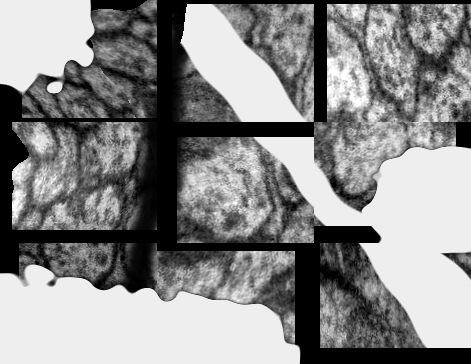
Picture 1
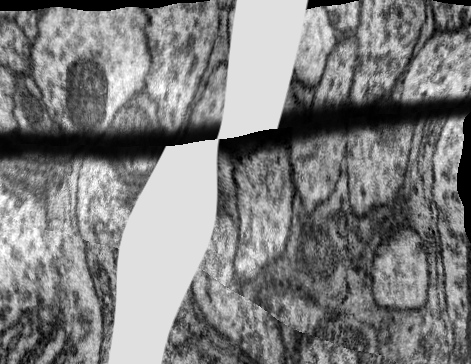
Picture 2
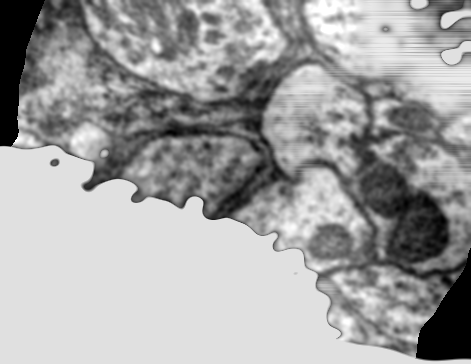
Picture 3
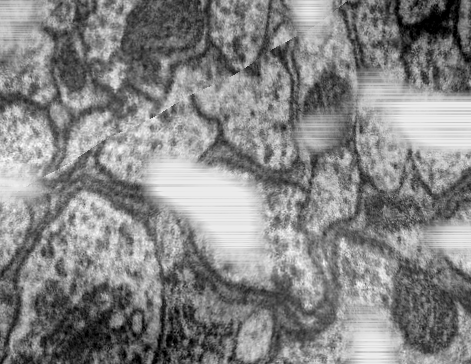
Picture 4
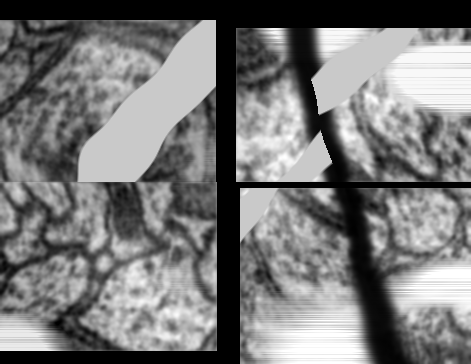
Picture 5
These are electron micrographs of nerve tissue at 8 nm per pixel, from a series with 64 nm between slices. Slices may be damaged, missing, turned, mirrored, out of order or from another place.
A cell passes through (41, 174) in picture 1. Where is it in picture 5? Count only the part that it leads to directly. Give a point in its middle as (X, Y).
(22, 248)

